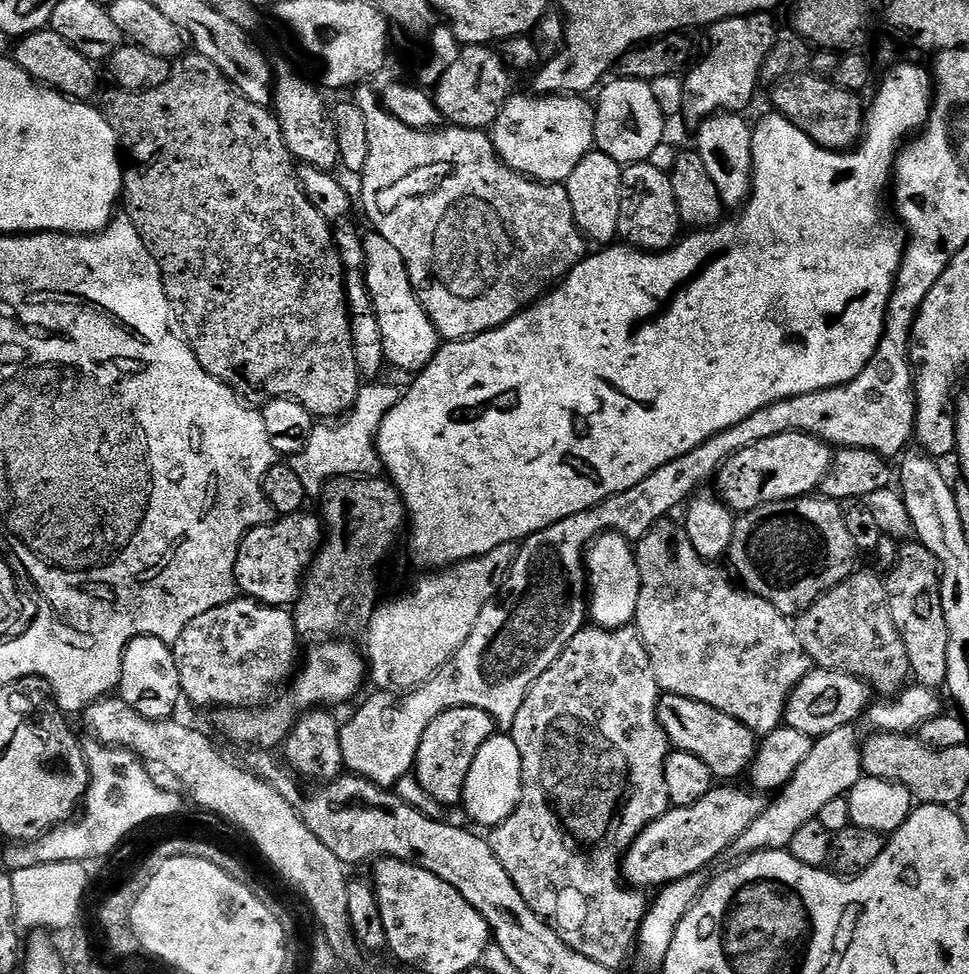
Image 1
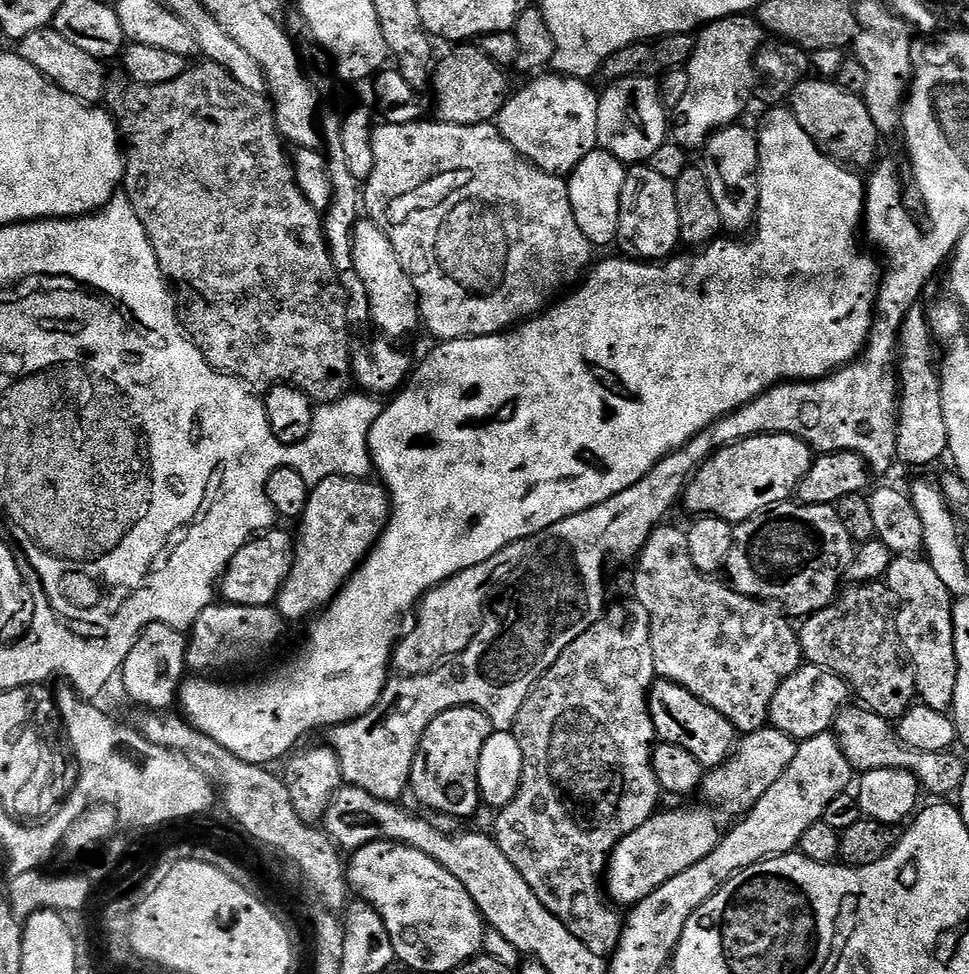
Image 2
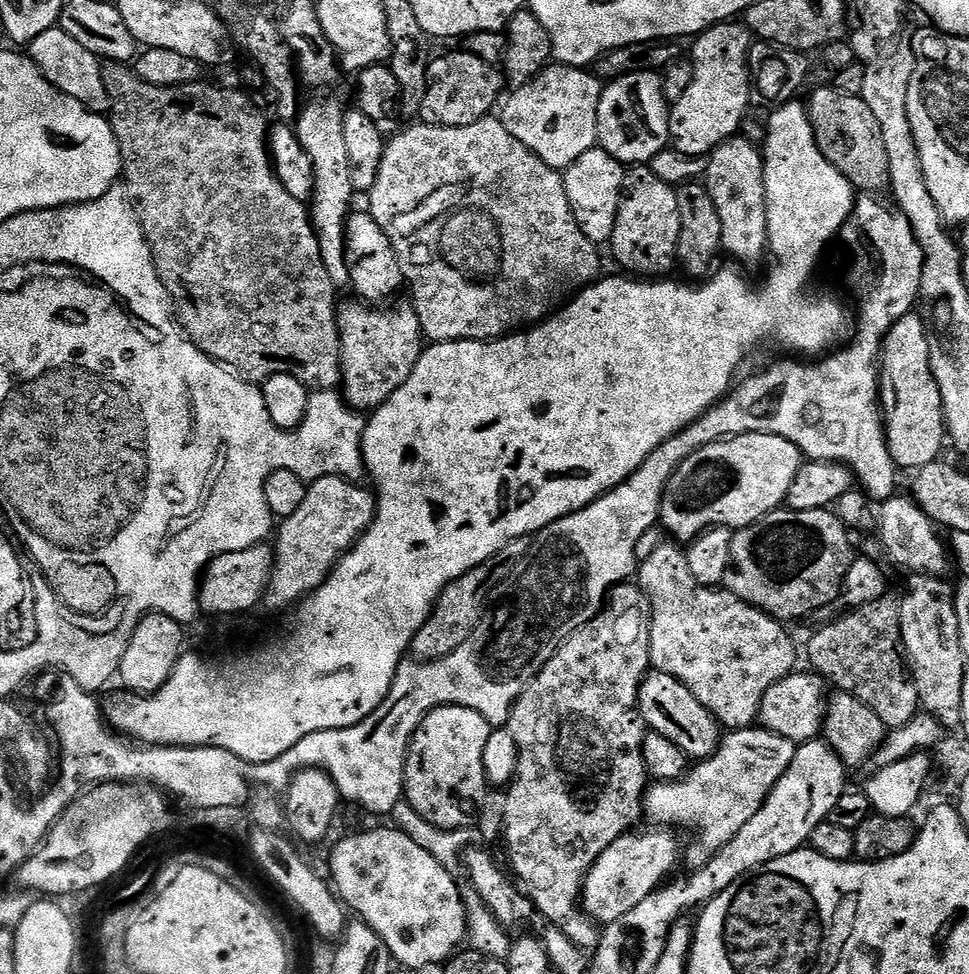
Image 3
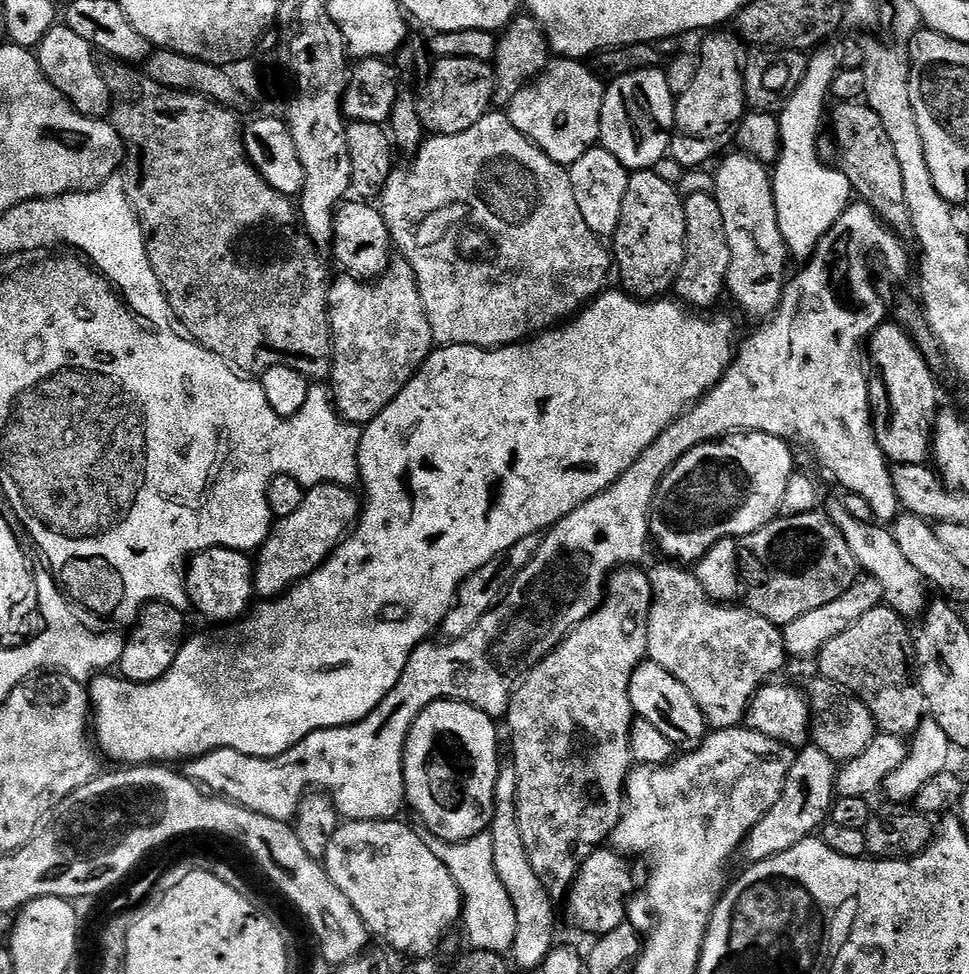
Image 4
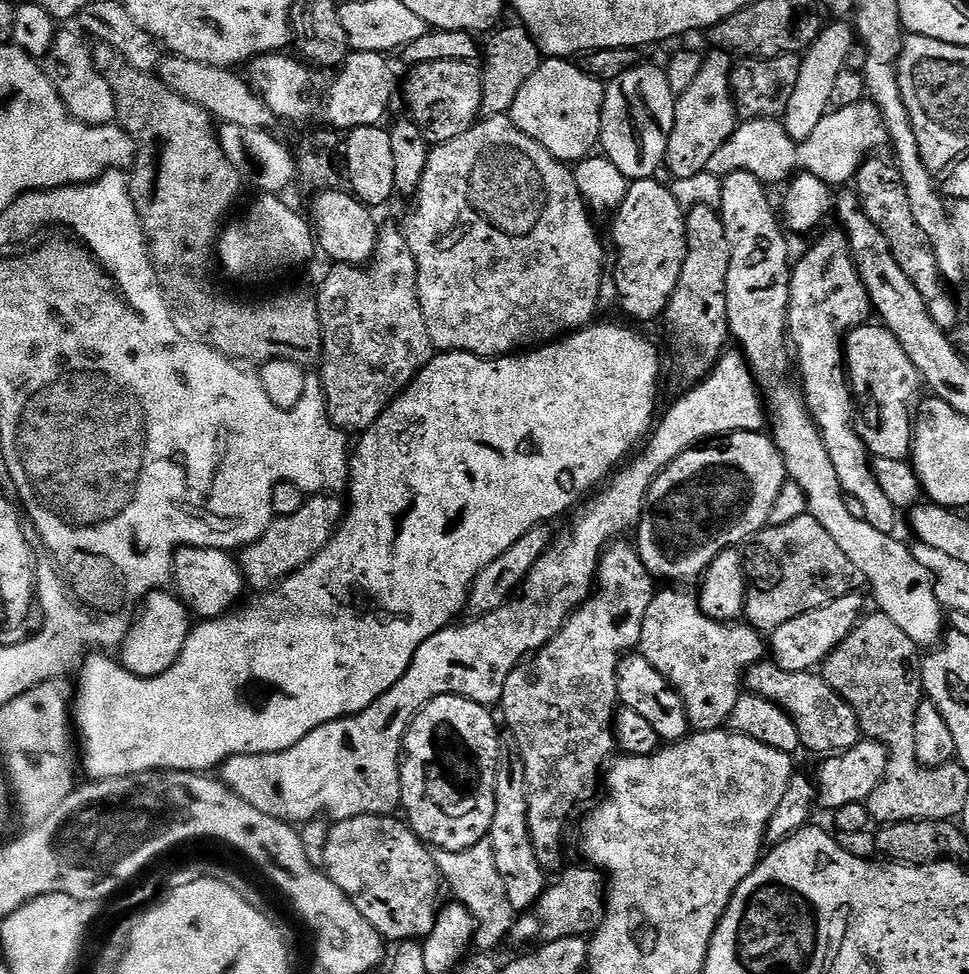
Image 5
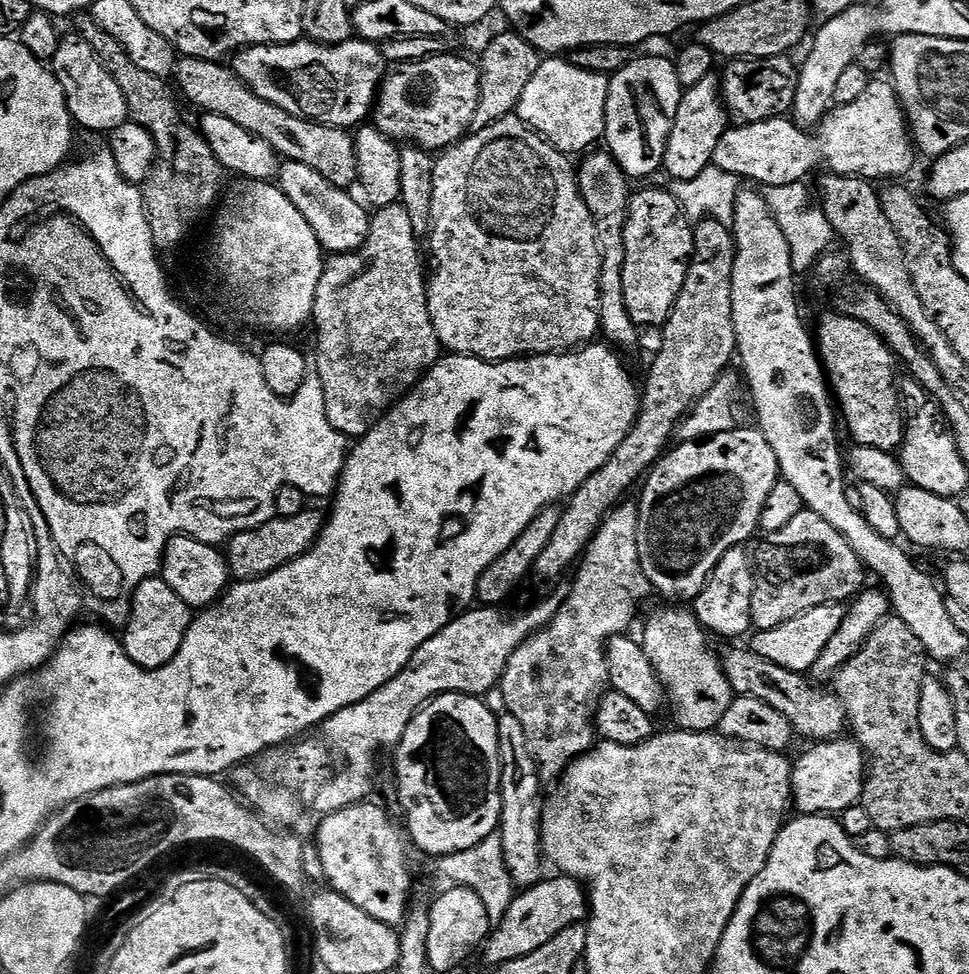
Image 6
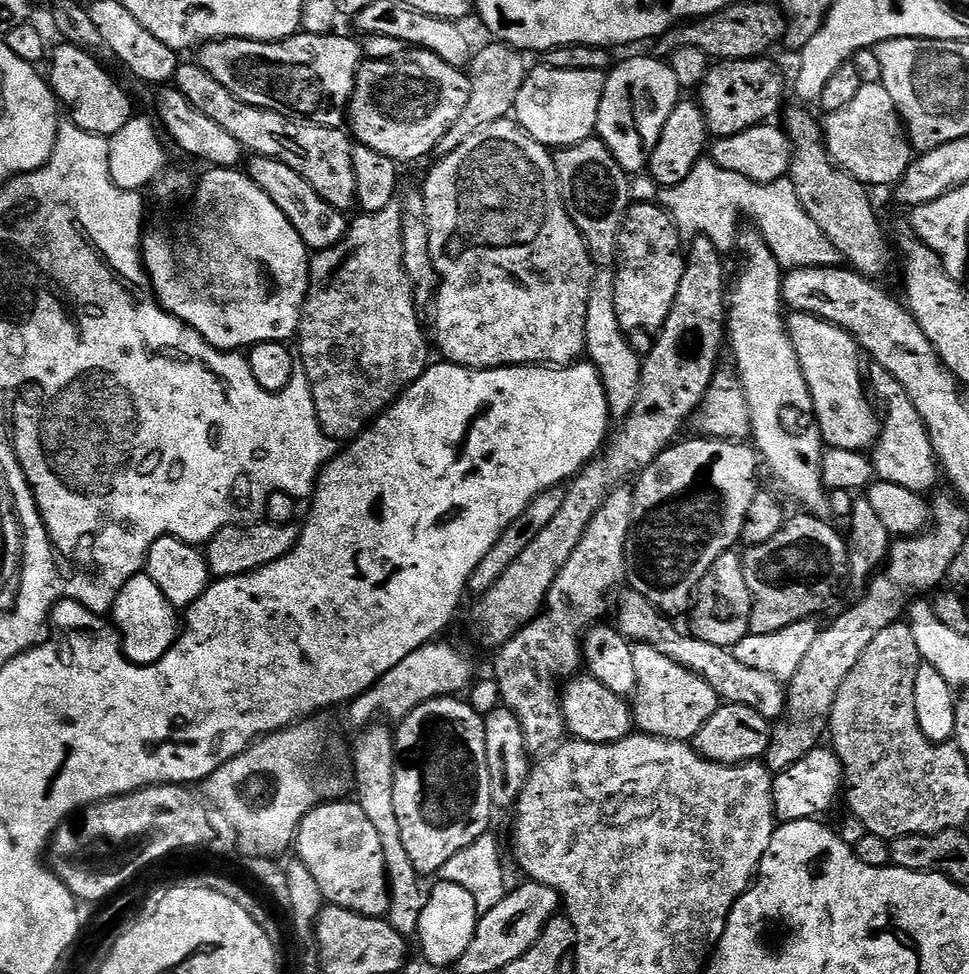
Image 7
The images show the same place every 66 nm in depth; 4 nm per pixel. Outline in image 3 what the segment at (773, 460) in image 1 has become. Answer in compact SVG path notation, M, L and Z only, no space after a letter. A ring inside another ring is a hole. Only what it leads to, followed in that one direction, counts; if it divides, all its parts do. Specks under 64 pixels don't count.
M742 434L719 440L686 458L670 478L660 503L659 527L669 532L676 542L691 542L709 528L745 528L766 514L777 511L787 501L790 482L798 474L802 457L799 448L786 438L770 434Z

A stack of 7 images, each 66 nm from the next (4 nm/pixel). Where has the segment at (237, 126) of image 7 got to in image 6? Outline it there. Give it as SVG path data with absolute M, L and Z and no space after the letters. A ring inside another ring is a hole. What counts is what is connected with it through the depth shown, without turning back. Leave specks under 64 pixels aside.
M183 57L176 65L174 84L178 92L180 87L179 95L184 95L194 107L200 108L201 113L213 112L222 114L222 118L230 118L230 122L242 126L242 130L250 130L250 134L266 141L285 161L293 160L310 166L318 170L322 178L345 190L357 183L356 141L351 131L332 128L328 124L314 124L294 114L286 114L286 110L258 98L258 94L251 92L231 67L215 60Z

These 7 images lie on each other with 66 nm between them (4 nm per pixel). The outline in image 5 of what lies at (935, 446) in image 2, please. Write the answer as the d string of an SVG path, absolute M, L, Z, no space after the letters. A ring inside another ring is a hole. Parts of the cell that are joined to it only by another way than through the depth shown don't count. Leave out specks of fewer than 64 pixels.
M876 322L861 324L851 329L845 335L845 369L847 372L856 372L856 385L853 395L860 401L864 400L864 412L868 418L857 419L857 432L860 440L868 448L869 453L875 454L877 459L882 457L895 461L908 460L912 450L912 434L914 431L914 407L912 403L916 395L922 392L922 381L914 362L906 356L906 350L894 338L894 334Z

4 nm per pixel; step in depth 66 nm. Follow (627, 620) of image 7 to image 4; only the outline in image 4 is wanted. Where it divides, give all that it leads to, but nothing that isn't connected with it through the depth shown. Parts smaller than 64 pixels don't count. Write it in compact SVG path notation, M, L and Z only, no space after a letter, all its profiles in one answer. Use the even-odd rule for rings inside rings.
M817 675L815 679L806 687L808 705L812 707L811 743L818 750L822 750L822 754L837 762L858 758L858 754L862 754L878 735L876 719L855 692L848 691L841 684L836 684L822 675Z

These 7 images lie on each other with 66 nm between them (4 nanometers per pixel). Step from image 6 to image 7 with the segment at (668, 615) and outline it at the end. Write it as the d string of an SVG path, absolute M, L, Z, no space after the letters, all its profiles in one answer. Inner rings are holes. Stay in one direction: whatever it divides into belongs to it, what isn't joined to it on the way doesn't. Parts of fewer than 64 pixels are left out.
M635 647L634 666L634 724L643 735L691 741L720 708L722 697L705 676L679 664L656 648Z

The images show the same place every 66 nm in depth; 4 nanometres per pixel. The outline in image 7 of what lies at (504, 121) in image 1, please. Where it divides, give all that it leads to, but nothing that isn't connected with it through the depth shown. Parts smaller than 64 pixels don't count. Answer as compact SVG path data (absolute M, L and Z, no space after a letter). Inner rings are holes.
M547 66L533 67L522 82L522 90L518 90L518 98L514 109L514 119L521 128L525 128L538 142L542 142L549 150L569 148L583 140L593 139L598 122L598 110L602 106L605 73L594 70L558 70Z

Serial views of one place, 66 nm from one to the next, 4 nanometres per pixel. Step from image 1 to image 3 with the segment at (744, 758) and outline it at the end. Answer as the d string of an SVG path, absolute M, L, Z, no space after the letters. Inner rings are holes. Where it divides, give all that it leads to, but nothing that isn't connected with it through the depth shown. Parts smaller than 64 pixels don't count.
M652 670L644 677L640 684L640 713L651 731L662 734L662 738L670 738L670 742L693 761L707 760L715 754L721 742L722 726L714 714L710 714L710 710L706 710L706 706L678 682L678 678L670 678L665 672Z

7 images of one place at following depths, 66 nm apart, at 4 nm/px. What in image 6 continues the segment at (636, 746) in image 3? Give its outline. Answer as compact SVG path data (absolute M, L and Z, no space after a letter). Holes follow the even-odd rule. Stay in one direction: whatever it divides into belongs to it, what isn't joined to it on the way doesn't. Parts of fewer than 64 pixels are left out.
M628 503L617 504L605 516L603 524L597 528L578 561L575 569L576 581L573 582L568 597L563 597L559 610L547 626L526 638L526 642L522 642L518 650L514 650L498 685L498 692L504 695L504 704L508 707L505 708L507 715L518 718L518 722L522 722L522 730L526 730L528 748L532 751L541 781L544 782L559 781L568 765L597 743L596 710L601 696L610 684L606 651L608 642L629 631L628 627L636 620L640 603L654 592L638 558L640 510L635 503Z

